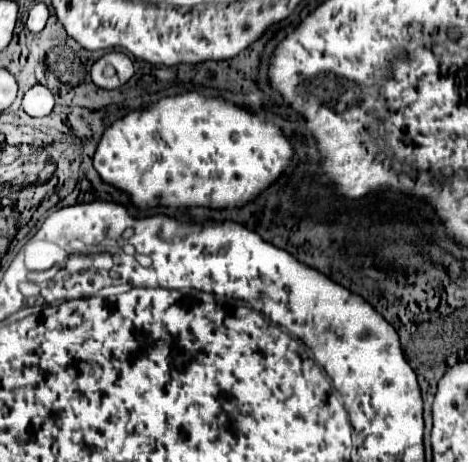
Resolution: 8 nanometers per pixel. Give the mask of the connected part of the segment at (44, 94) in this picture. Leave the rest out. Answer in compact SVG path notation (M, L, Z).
M34 85L22 99L22 107L32 117L46 117L54 109L54 95L44 85Z

